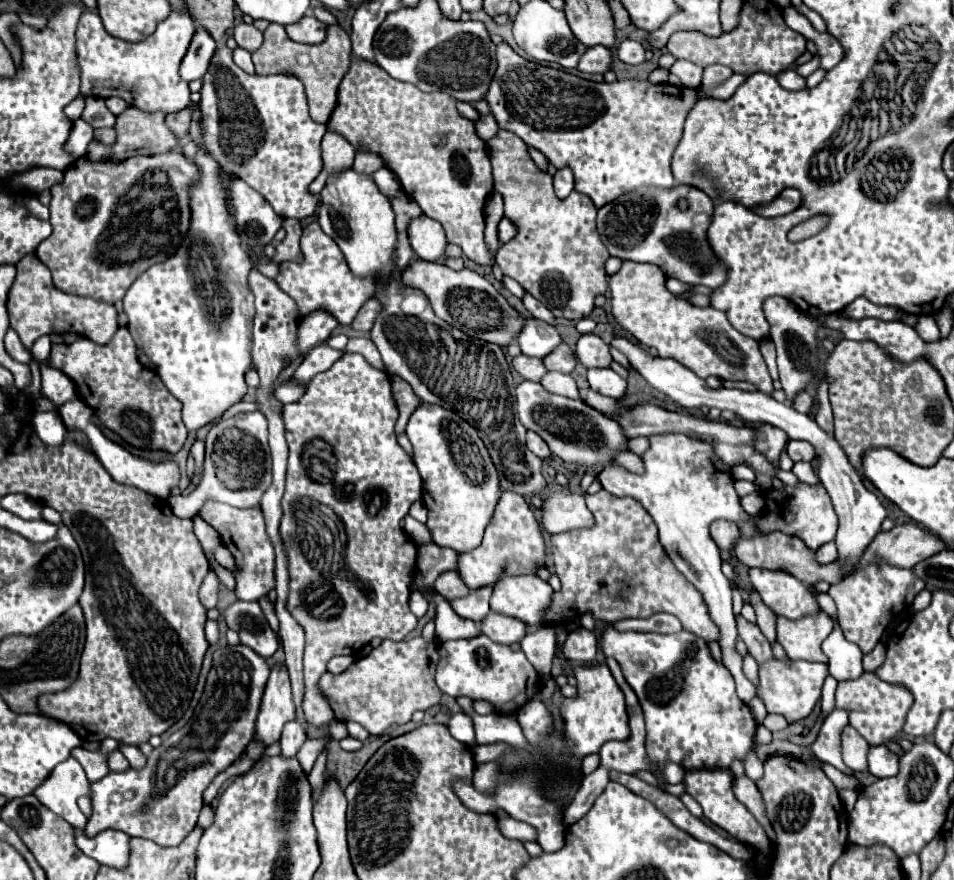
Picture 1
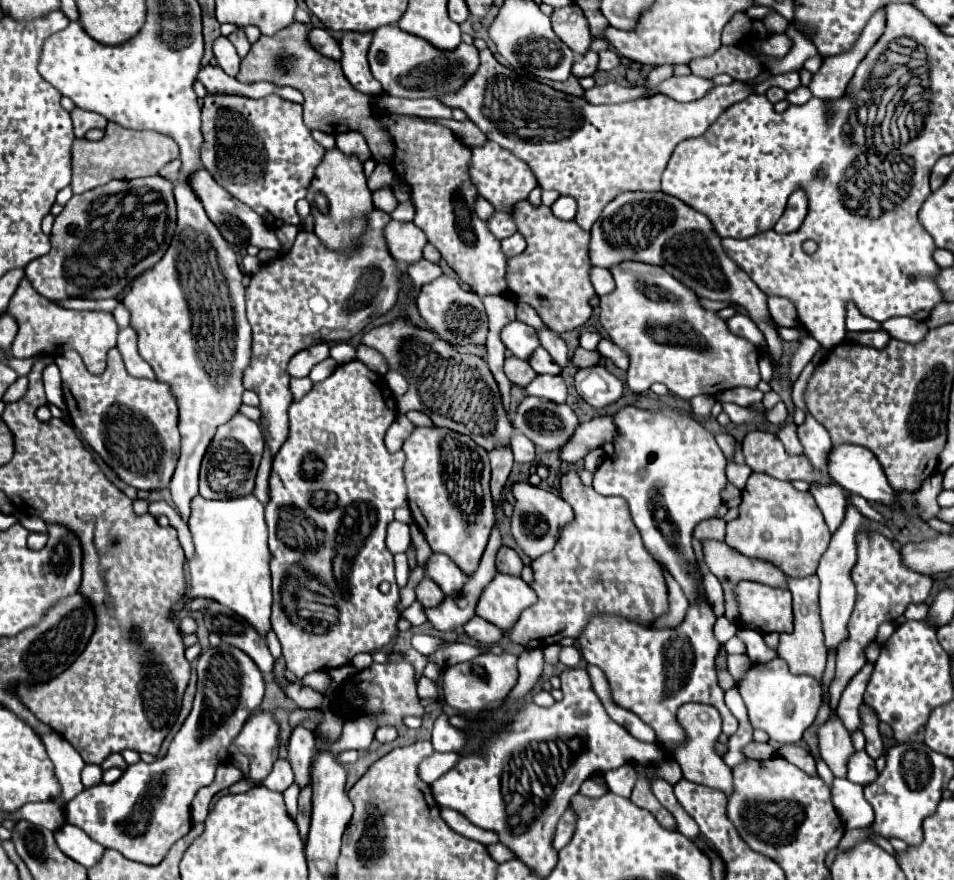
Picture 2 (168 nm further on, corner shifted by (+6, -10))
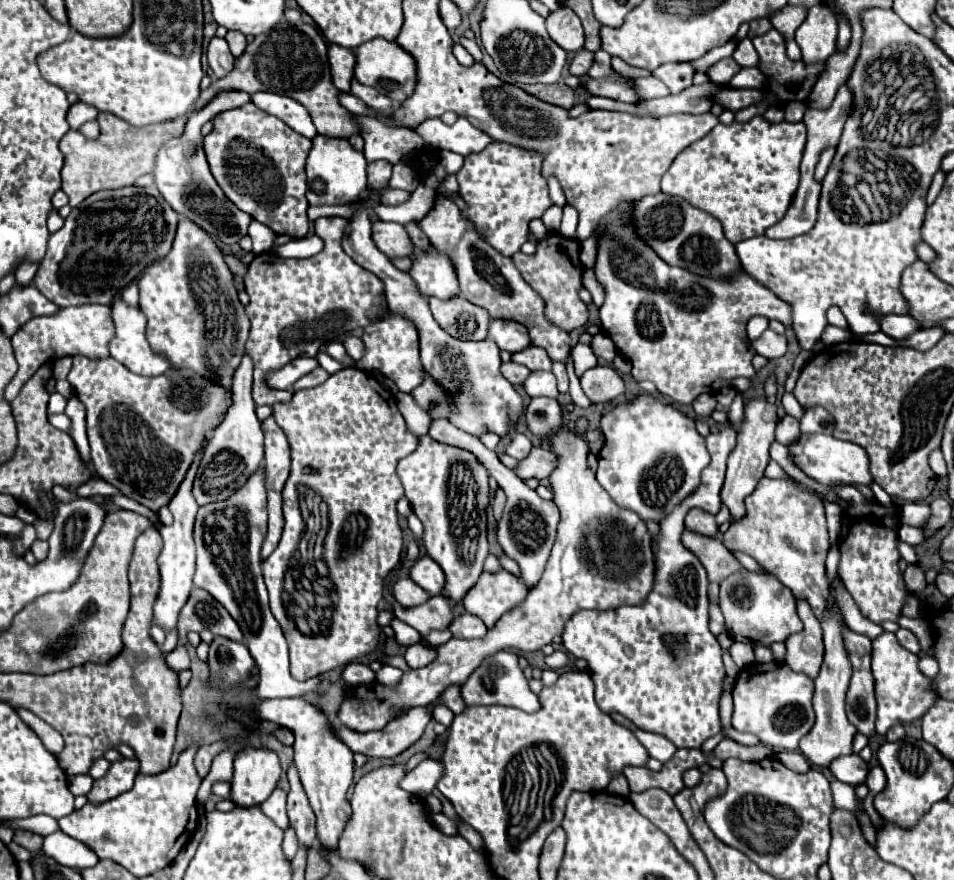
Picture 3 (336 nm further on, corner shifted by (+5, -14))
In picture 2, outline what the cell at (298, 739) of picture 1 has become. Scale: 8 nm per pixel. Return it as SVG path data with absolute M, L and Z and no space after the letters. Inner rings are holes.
M277 758L271 774L263 780L263 784L267 788L277 790L277 792L283 792L291 782L293 782L293 770L291 770L291 764L287 762L287 758Z

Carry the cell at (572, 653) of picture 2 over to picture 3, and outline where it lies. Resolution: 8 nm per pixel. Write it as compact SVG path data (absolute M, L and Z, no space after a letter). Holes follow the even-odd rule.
M554 652L554 654L550 654L550 656L546 656L544 658L544 662L548 664L548 668L552 668L552 670L558 670L558 668L562 668L562 666L566 666L566 662L568 662L568 656L564 654L564 652Z

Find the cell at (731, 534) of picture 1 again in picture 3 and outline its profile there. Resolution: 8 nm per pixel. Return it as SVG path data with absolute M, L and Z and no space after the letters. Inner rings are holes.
M694 508L686 514L686 528L692 530L692 532L698 532L702 536L720 536L718 532L718 526L714 522L714 516L700 510L700 508Z

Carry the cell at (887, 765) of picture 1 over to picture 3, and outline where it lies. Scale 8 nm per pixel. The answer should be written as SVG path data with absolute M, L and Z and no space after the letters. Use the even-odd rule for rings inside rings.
M848 754L848 756L842 756L842 758L836 758L830 768L834 778L838 778L840 782L844 784L852 784L852 786L858 786L866 780L866 774L868 774L868 764L858 756L858 754Z

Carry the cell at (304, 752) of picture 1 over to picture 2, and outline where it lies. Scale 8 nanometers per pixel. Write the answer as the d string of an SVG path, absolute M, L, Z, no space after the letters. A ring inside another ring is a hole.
M293 782L293 784L283 792L283 796L285 796L285 804L287 804L289 814L293 814L293 818L295 818L295 816L297 816L297 796L299 796L299 786L297 786L297 782Z

